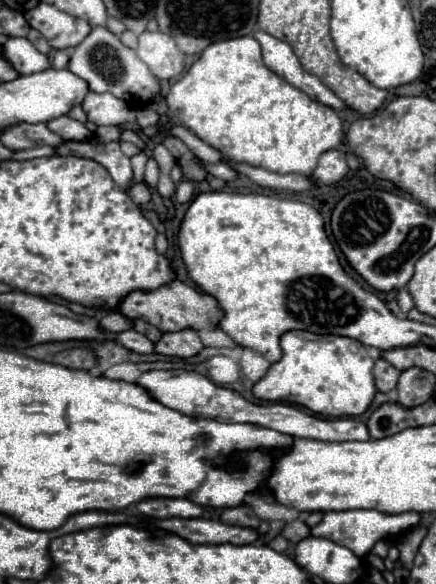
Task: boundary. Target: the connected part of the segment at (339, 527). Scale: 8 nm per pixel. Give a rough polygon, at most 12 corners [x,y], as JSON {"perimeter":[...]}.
{"perimeter":[[328,511],[310,529],[358,557],[420,523],[420,513]]}

